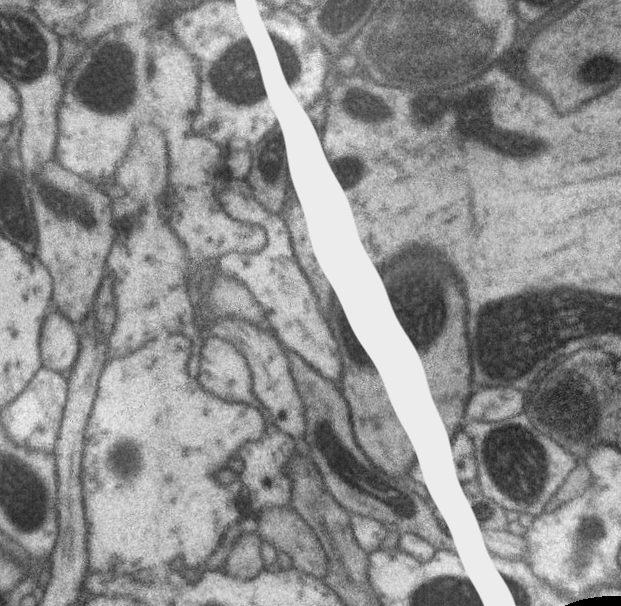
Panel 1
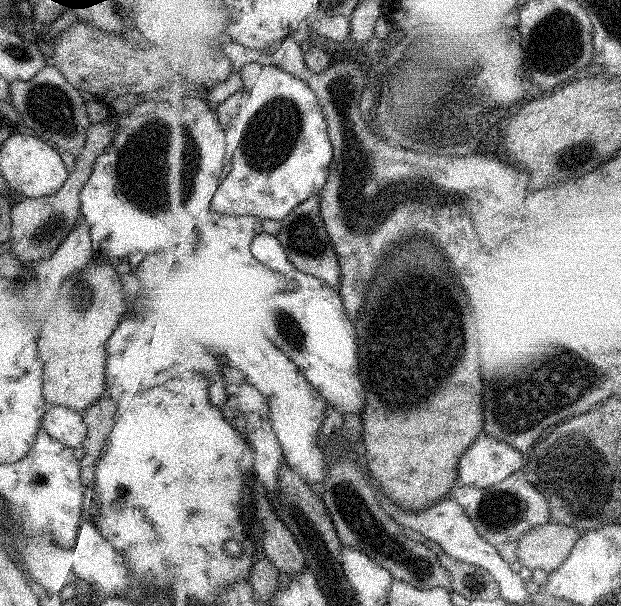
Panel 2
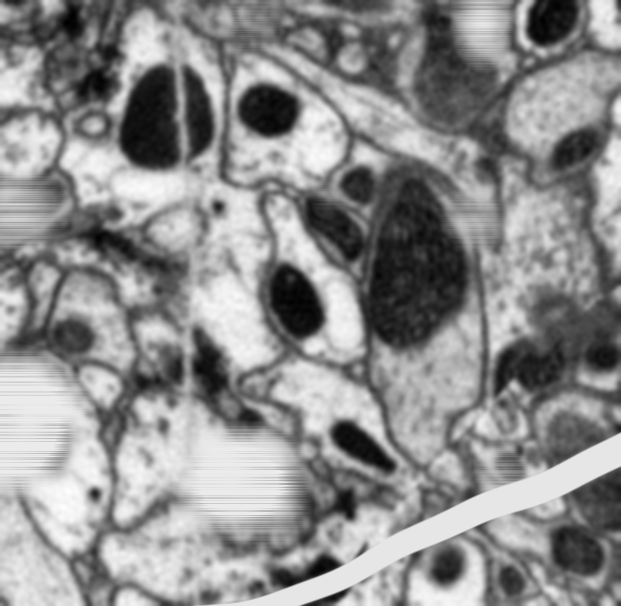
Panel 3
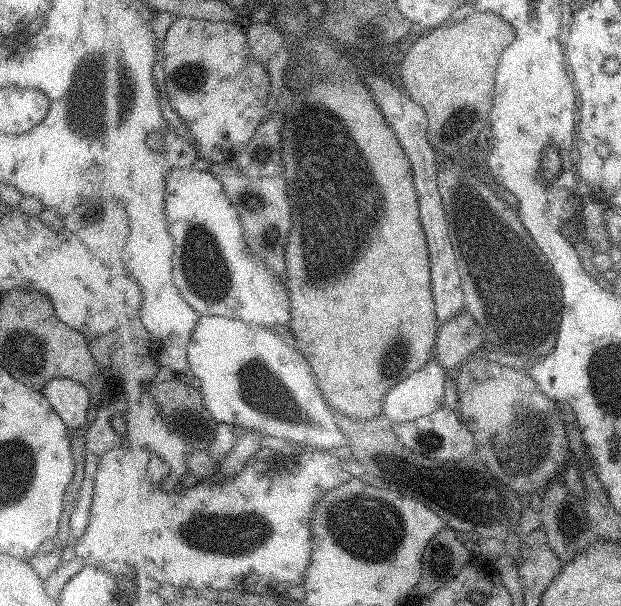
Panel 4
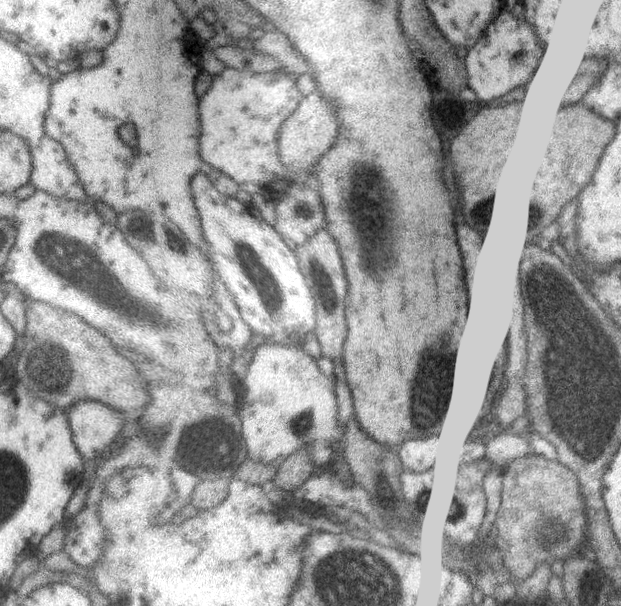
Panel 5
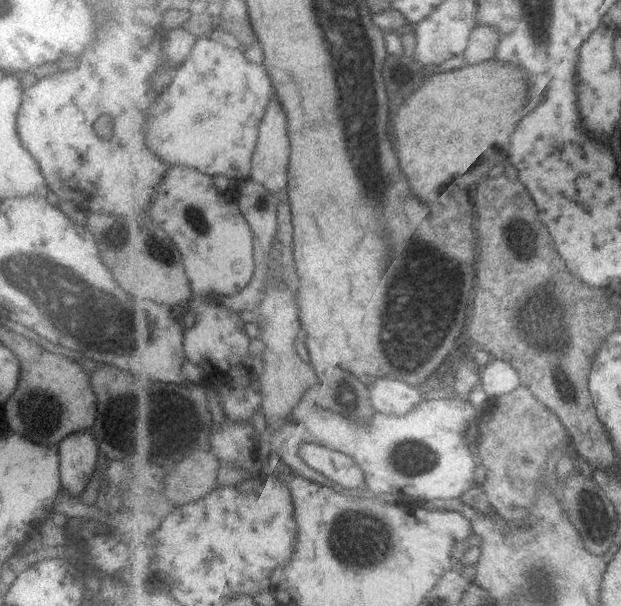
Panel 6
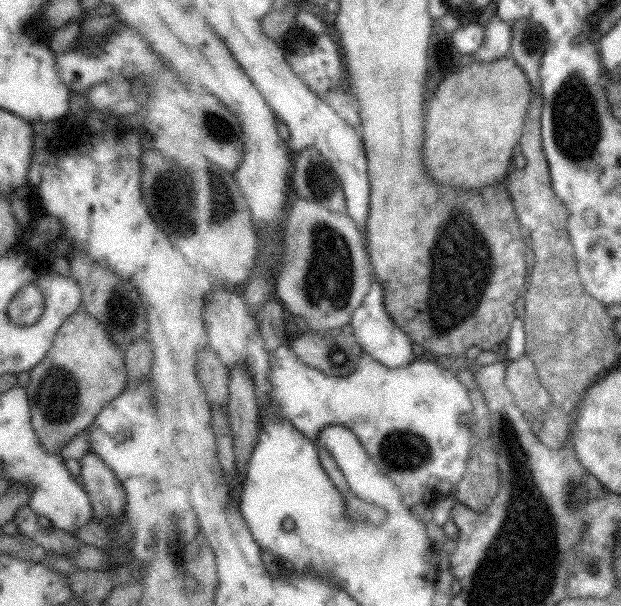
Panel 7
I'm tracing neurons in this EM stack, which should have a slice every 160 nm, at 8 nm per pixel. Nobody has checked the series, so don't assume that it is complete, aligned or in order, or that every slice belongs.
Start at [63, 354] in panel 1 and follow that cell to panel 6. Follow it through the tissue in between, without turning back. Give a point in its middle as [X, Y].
[77, 455]

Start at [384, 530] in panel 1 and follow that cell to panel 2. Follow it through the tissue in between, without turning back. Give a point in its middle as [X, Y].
[373, 584]

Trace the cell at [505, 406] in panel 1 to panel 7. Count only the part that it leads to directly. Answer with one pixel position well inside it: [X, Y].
[380, 336]

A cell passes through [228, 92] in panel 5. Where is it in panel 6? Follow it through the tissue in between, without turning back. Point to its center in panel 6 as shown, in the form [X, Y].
[211, 115]

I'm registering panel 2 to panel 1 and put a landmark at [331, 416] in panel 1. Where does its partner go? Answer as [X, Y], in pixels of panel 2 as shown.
[354, 475]

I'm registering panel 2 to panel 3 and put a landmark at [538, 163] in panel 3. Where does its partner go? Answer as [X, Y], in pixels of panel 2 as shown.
[516, 180]

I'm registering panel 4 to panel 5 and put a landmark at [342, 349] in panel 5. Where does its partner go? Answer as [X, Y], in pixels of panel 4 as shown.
[283, 298]

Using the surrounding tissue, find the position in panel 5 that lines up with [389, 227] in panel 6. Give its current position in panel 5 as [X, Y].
[429, 247]

